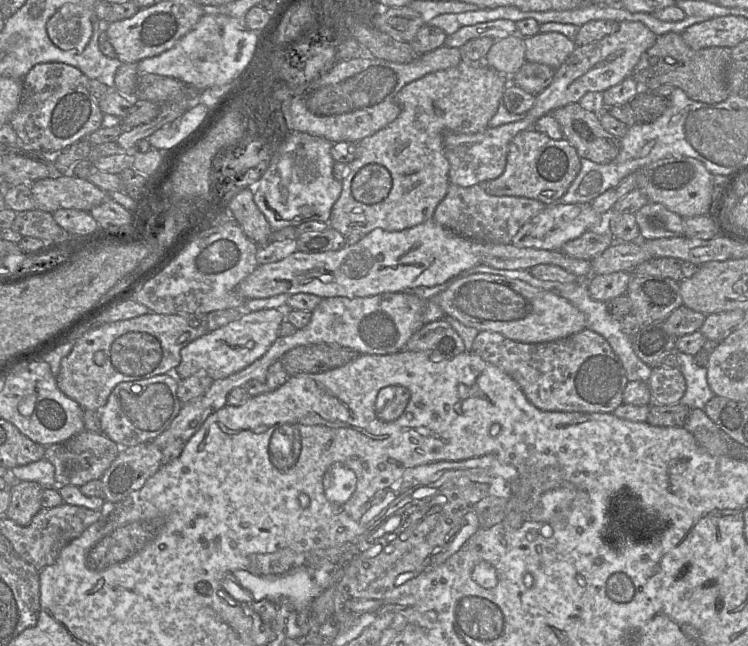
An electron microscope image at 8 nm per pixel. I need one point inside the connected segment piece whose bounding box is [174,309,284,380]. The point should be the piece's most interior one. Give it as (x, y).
(220, 353)

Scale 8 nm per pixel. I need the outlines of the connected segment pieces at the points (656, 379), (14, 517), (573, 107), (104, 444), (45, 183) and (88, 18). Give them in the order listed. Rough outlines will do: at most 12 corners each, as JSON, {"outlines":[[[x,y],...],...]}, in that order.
{"outlines":[[[678,367],[653,368],[647,381],[652,404],[679,403],[686,382]],[[34,481],[9,487],[6,517],[27,526],[42,508],[43,487]],[[578,102],[551,114],[580,158],[607,164],[621,139]],[[83,430],[45,446],[55,488],[101,479],[120,452]],[[72,174],[30,184],[37,210],[89,212],[109,194]],[[66,3],[48,20],[50,40],[81,54],[93,7]]]}

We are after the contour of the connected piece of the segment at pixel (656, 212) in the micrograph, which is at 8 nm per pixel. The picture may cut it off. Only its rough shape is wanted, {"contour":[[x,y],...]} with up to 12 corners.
{"contour":[[648,202],[635,214],[641,239],[683,235],[683,218]]}

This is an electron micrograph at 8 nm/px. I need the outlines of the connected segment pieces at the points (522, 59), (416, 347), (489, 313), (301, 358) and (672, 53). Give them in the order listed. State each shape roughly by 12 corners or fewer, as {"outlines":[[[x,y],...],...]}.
{"outlines":[[[524,38],[496,40],[484,64],[511,78],[527,61]],[[446,318],[424,324],[402,350],[432,361],[465,351]],[[476,273],[432,297],[446,317],[523,343],[585,315],[529,283]],[[337,343],[295,347],[280,358],[289,376],[343,366],[360,355]],[[681,33],[657,37],[630,76],[697,102],[730,96],[729,48],[694,50]]]}

